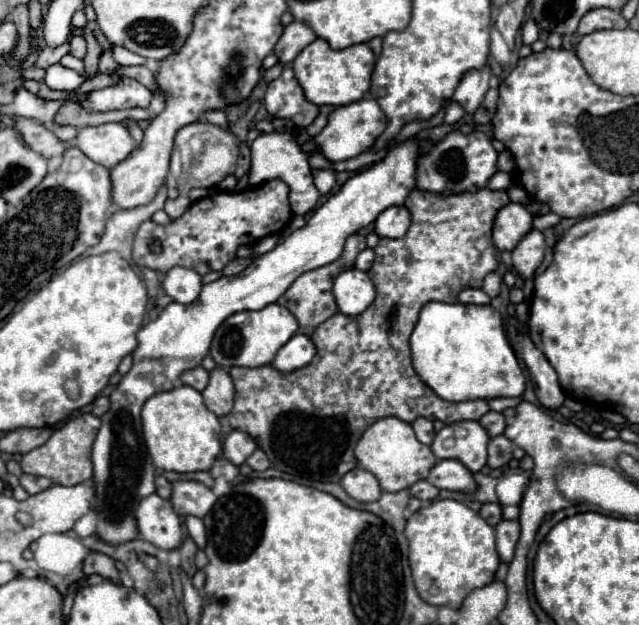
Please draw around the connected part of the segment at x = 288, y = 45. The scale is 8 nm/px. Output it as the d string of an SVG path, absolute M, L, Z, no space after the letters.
M294 20L292 24L284 26L284 32L278 44L274 46L274 54L278 56L282 66L288 66L314 40L316 40L316 34L306 24Z

